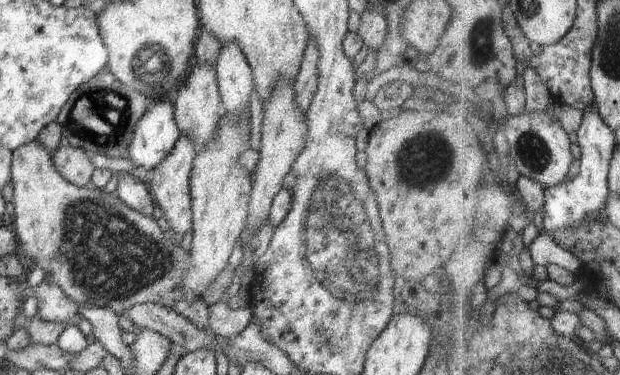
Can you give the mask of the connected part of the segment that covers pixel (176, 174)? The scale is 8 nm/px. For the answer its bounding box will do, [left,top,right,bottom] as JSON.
[148,134,196,235]

